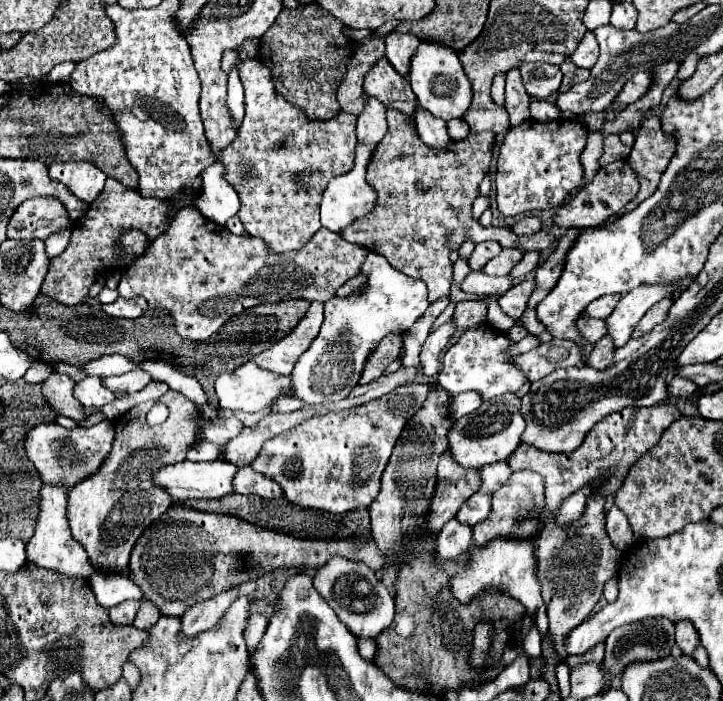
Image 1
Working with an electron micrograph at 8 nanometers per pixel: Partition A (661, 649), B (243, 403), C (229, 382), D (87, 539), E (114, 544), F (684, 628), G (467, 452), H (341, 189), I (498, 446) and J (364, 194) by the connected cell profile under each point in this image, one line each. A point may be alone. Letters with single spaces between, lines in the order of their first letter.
A
B C
D E
F
G I
H J

